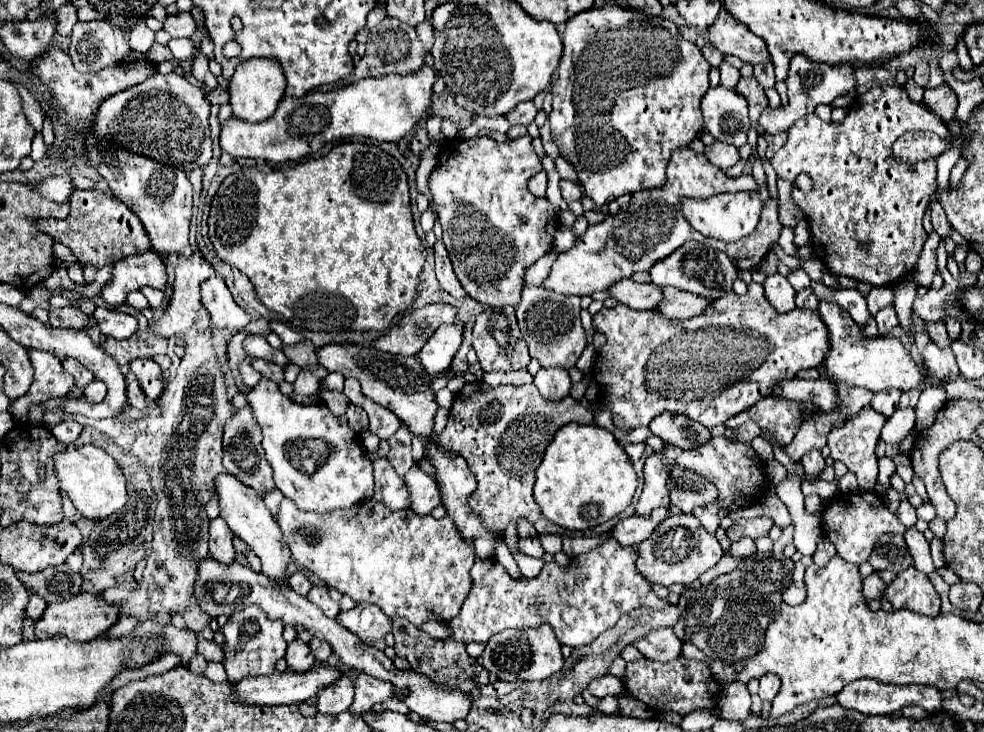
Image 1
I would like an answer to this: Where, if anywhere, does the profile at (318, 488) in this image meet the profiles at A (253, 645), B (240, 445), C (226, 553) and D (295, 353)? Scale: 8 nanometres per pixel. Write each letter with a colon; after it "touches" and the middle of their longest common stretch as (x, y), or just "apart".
A: apart
B: touches (261, 445)
C: apart
D: apart

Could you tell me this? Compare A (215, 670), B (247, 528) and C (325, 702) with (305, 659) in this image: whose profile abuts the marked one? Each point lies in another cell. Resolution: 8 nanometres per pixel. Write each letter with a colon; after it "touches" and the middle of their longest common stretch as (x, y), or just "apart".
A: apart
B: apart
C: apart

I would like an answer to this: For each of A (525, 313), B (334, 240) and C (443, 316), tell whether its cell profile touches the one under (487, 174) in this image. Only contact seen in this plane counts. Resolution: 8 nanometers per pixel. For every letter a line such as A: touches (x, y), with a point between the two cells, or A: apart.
A: touches (520, 296)
B: apart
C: apart

